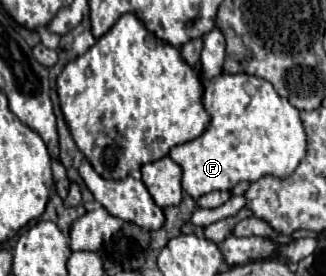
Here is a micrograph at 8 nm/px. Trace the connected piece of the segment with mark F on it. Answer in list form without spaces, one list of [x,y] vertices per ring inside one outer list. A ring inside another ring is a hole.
[[[221,74],[205,82],[203,104],[207,112],[211,114],[211,126],[199,138],[185,142],[181,146],[175,146],[169,152],[169,156],[183,170],[181,186],[191,198],[199,200],[201,196],[215,190],[231,190],[235,184],[243,180],[255,182],[267,174],[273,174],[279,178],[289,176],[305,158],[307,140],[305,140],[303,124],[299,120],[299,110],[293,108],[287,98],[281,98],[275,92],[271,82],[257,76],[249,76],[249,74]]]

